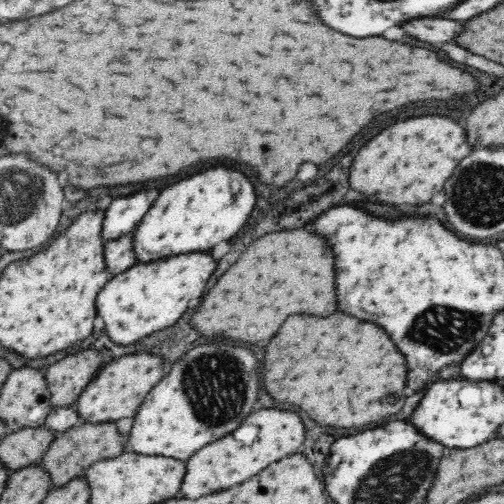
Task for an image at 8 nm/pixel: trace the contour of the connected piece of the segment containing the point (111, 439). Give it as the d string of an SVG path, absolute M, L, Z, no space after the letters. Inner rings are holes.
M112 421L96 422L96 424L81 422L58 434L38 463L49 472L54 487L60 487L83 474L85 469L98 460L120 456L124 452L122 444L124 444L124 434L116 428L116 424L112 424Z

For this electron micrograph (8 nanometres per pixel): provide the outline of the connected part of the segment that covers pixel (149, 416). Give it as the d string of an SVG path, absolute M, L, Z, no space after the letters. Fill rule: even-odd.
M212 342L186 352L172 372L146 396L130 430L132 452L188 460L206 444L240 426L258 400L258 358L248 348Z

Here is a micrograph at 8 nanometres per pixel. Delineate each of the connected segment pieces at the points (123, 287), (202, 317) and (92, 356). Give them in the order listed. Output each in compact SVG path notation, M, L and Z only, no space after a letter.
M188 252L150 262L136 262L122 274L112 276L110 284L98 294L98 316L106 322L108 336L116 344L132 344L156 330L176 324L188 310L190 300L202 296L214 270L216 260L210 252Z
M306 228L294 232L266 234L242 252L238 262L218 280L192 316L192 324L204 336L260 342L276 336L286 316L294 312L330 316L336 310L332 248L324 238Z
M84 348L45 369L53 406L76 404L84 388L104 365L102 360L100 350Z

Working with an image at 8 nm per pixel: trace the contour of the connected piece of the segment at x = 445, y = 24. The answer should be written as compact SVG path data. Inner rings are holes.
M442 17L412 18L404 20L400 28L404 28L410 38L422 42L452 42L452 38L462 30L462 22Z

